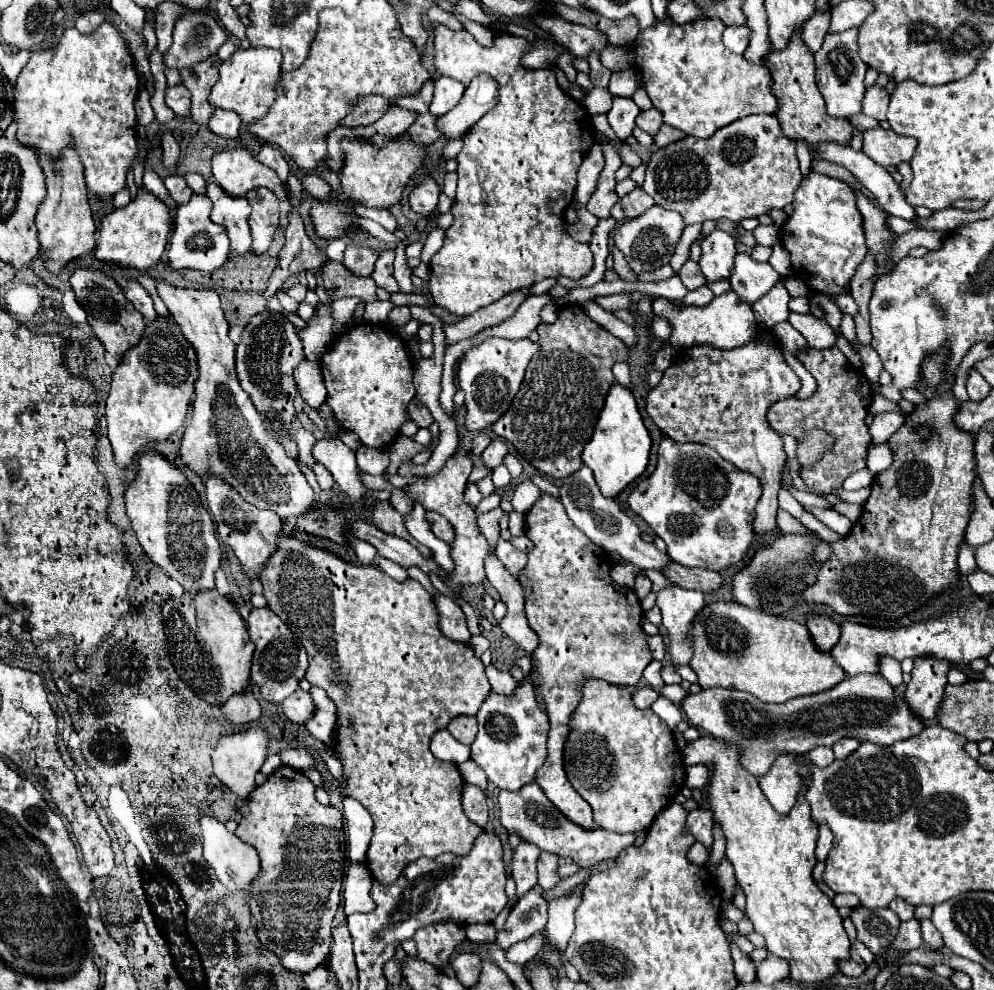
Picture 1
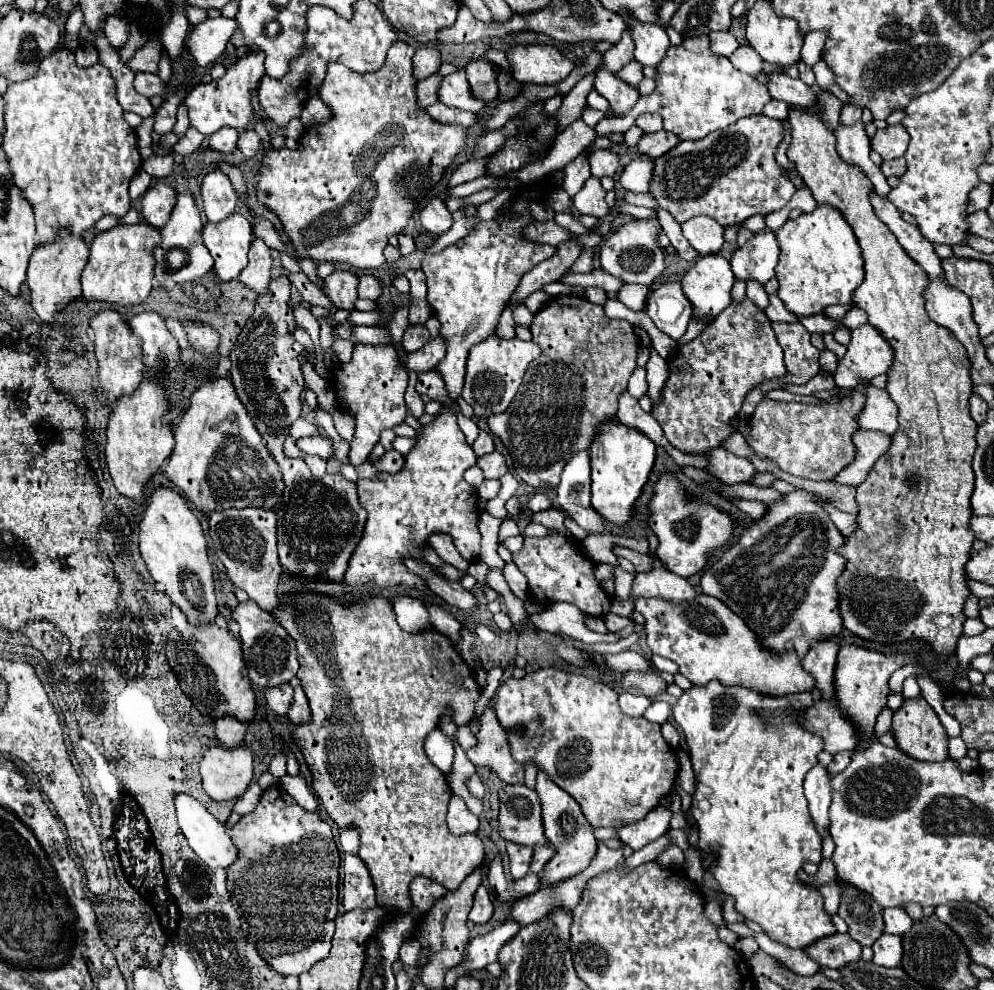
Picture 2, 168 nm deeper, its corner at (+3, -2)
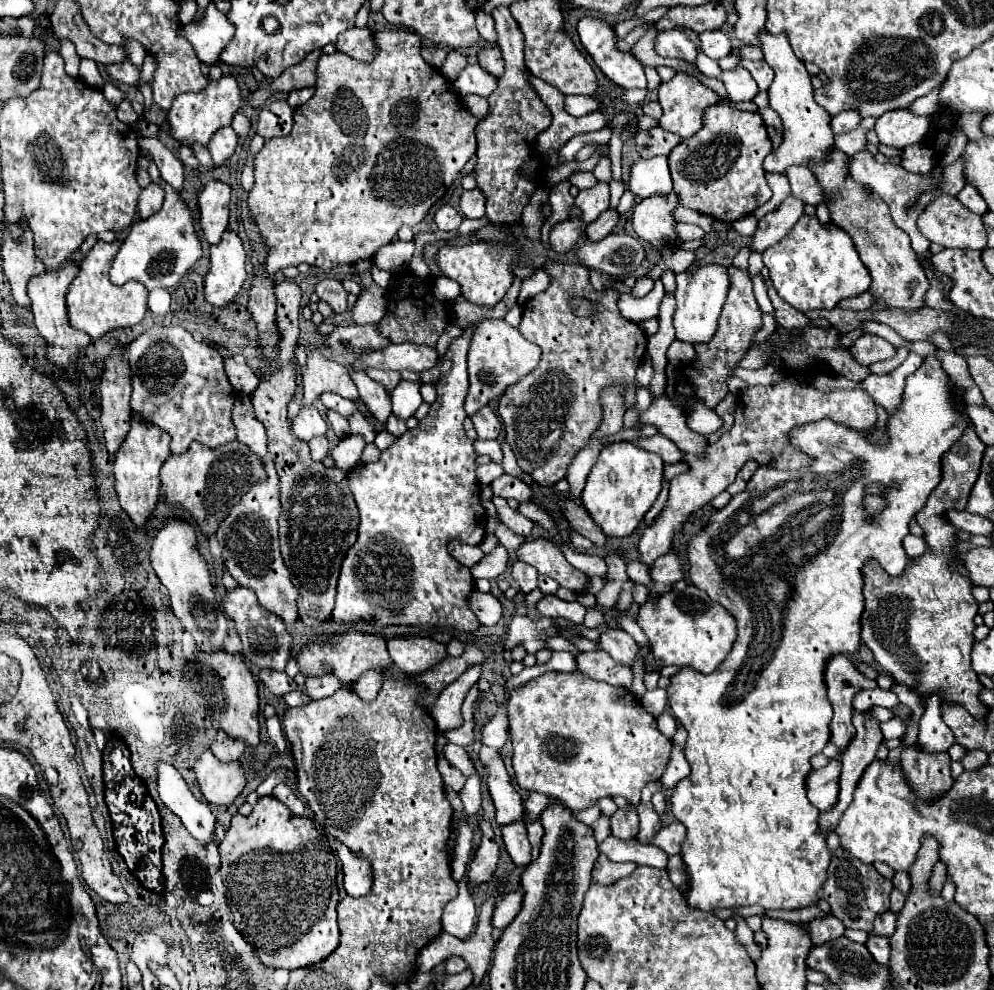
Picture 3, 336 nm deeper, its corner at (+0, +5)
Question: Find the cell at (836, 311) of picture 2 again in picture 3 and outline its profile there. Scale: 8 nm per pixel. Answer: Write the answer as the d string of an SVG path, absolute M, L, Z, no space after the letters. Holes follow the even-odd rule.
M864 292L860 296L854 296L854 298L848 298L848 300L842 300L838 306L842 308L852 308L852 310L868 310L872 308L872 294L870 292Z

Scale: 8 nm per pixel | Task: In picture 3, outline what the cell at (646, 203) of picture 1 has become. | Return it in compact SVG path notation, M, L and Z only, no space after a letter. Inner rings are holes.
M676 224L676 230L678 234L684 238L684 240L696 240L696 238L704 238L704 230L700 226L694 226L694 224Z

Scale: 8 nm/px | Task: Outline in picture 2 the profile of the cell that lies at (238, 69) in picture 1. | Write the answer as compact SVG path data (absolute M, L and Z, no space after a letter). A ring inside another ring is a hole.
M249 51L243 57L235 59L225 75L221 79L213 79L211 83L199 83L193 87L193 91L185 97L185 105L189 109L191 125L199 129L205 137L215 133L219 127L233 127L237 131L251 129L257 121L257 113L253 109L253 91L257 91L257 85L261 77L265 75L265 55L261 51Z

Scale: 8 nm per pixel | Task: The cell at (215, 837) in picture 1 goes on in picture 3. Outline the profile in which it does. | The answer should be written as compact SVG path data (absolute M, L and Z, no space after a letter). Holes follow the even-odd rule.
M166 762L156 764L156 782L160 800L166 804L166 808L170 808L182 820L186 830L200 844L208 844L216 826L216 818L208 804L196 800L180 772Z

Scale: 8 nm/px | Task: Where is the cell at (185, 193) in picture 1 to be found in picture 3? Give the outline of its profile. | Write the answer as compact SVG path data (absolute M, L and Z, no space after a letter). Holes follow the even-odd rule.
M158 184L146 186L138 198L140 218L150 218L152 214L156 214L162 208L162 202L164 202L164 190Z

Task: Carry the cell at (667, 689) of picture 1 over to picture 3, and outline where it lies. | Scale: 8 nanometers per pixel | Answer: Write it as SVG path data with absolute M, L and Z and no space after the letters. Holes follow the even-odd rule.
M606 628L598 638L598 646L608 652L616 662L626 666L632 664L638 652L638 644L632 640L632 636L620 628Z

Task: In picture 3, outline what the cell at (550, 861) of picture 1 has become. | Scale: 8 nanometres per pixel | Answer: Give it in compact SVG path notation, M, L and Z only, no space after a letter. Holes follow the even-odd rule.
M532 822L526 828L528 828L528 840L532 844L532 860L536 860L538 850L540 850L540 840L542 840L542 834L544 834L544 828L542 828L540 822Z

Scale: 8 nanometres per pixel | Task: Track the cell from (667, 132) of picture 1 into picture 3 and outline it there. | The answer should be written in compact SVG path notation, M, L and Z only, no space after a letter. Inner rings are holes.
M656 126L652 130L640 132L636 136L636 148L640 152L642 158L654 158L654 156L668 156L674 146L678 146L682 142L680 136Z

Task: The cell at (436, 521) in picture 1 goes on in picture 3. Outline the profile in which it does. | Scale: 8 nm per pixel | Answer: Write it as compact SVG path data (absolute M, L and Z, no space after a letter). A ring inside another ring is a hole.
M452 540L448 544L448 552L466 568L472 568L474 564L478 564L482 560L482 550L480 546L468 546L464 542L458 542L458 540Z

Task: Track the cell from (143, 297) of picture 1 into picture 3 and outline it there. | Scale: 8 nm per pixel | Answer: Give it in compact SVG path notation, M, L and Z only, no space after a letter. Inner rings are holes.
M182 326L150 328L128 346L132 372L132 414L172 436L170 454L184 454L192 442L216 448L236 440L232 408L238 392L228 382L224 358L208 344L196 342Z

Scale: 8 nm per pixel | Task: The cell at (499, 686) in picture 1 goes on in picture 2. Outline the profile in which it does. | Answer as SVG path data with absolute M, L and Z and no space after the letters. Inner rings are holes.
M553 667L531 671L523 679L509 677L497 689L495 711L505 727L525 725L525 737L511 737L515 761L525 765L529 759L533 759L537 767L543 767L549 777L581 805L585 819L593 827L619 829L621 825L641 821L675 787L679 771L677 753L663 739L661 725L651 723L645 717L625 715L619 709L615 689L601 681Z

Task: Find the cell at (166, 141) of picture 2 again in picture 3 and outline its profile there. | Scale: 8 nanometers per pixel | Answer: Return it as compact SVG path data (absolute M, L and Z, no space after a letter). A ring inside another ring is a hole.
M138 138L138 144L142 150L148 150L152 154L152 158L160 170L160 178L180 192L182 184L184 184L182 162L156 138Z

